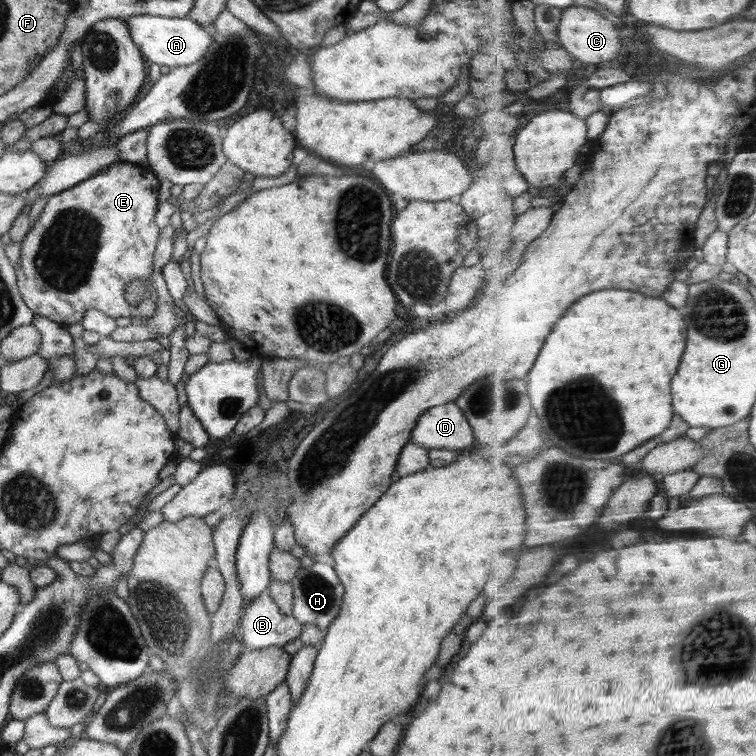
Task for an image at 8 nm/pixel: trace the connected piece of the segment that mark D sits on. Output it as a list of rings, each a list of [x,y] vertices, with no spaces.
[[[444,404],[430,408],[418,418],[410,441],[428,449],[472,450],[474,433],[456,404]]]

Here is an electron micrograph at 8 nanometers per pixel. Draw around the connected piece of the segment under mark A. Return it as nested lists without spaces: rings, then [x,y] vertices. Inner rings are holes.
[[[136,15],[125,19],[132,40],[146,60],[160,66],[188,66],[198,62],[212,44],[210,30],[197,22],[184,18],[166,18],[150,15]]]

